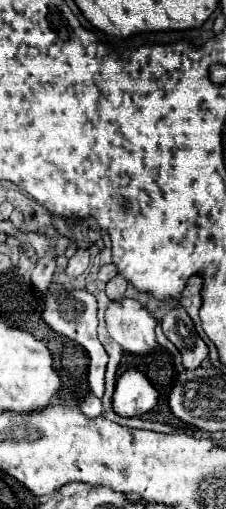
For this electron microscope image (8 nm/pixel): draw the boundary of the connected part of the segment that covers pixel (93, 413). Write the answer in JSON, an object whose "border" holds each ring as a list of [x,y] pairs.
{"border":[[[89,395],[89,397],[79,405],[79,409],[81,409],[81,413],[85,413],[87,417],[97,417],[97,415],[101,415],[101,399]]]}

